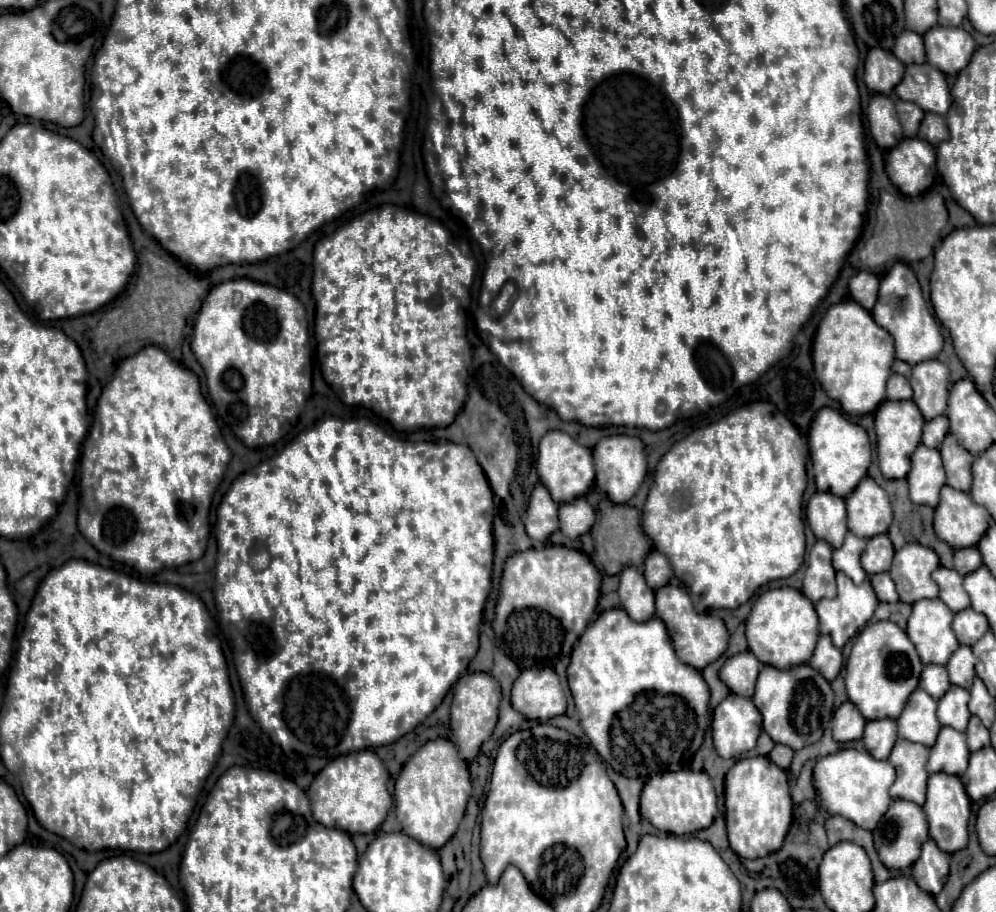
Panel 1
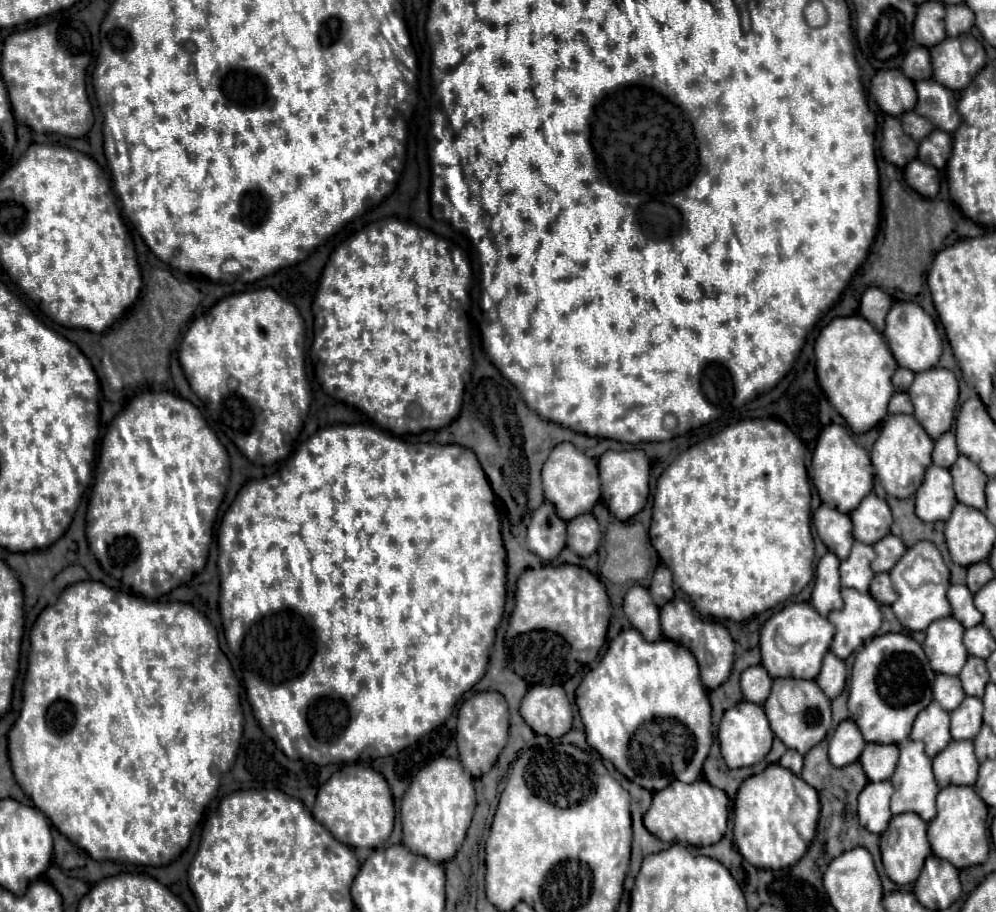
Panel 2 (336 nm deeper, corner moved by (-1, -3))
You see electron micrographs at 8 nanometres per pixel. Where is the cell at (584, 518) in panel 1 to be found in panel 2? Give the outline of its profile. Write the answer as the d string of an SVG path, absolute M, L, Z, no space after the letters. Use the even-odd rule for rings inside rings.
M591 513L567 521L567 547L579 557L589 557L597 551L601 541L601 529Z

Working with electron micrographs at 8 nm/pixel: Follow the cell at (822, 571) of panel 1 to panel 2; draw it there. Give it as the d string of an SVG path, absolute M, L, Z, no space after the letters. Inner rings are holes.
M827 551L817 563L815 585L813 585L813 593L811 593L811 605L823 617L827 617L829 611L843 607L839 589L841 589L841 583L839 583L839 559L835 557L835 553Z

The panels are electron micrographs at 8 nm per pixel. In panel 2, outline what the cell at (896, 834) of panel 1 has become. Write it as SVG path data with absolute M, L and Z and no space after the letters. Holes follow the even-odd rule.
M917 813L893 815L887 831L881 833L879 847L881 847L883 867L885 867L885 873L889 875L889 879L895 881L897 885L913 883L921 873L923 861L931 855L929 841L927 841L927 823L921 817L917 817Z

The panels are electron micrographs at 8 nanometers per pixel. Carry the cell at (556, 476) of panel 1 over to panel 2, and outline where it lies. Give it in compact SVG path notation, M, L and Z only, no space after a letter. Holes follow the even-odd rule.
M561 443L557 445L541 471L543 477L543 493L545 499L551 501L557 509L557 515L563 521L569 521L581 513L591 513L593 505L599 501L601 491L599 491L599 477L597 477L597 463L589 457L585 457L579 449L575 449L571 443Z

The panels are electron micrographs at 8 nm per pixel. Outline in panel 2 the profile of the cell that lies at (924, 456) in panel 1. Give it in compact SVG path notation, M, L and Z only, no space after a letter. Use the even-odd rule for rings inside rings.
M929 465L925 481L915 493L915 513L921 521L947 521L955 505L953 479L949 469Z

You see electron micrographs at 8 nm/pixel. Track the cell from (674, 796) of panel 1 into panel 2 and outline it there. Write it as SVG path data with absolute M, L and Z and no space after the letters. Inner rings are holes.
M705 779L693 783L673 781L673 785L653 793L653 803L643 817L643 823L661 841L679 841L697 847L713 845L727 829L727 795Z

